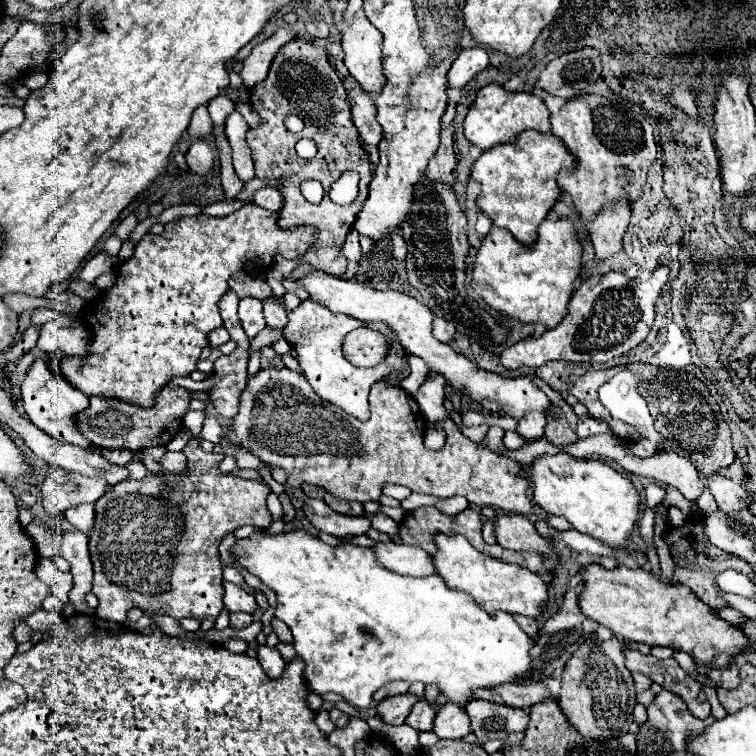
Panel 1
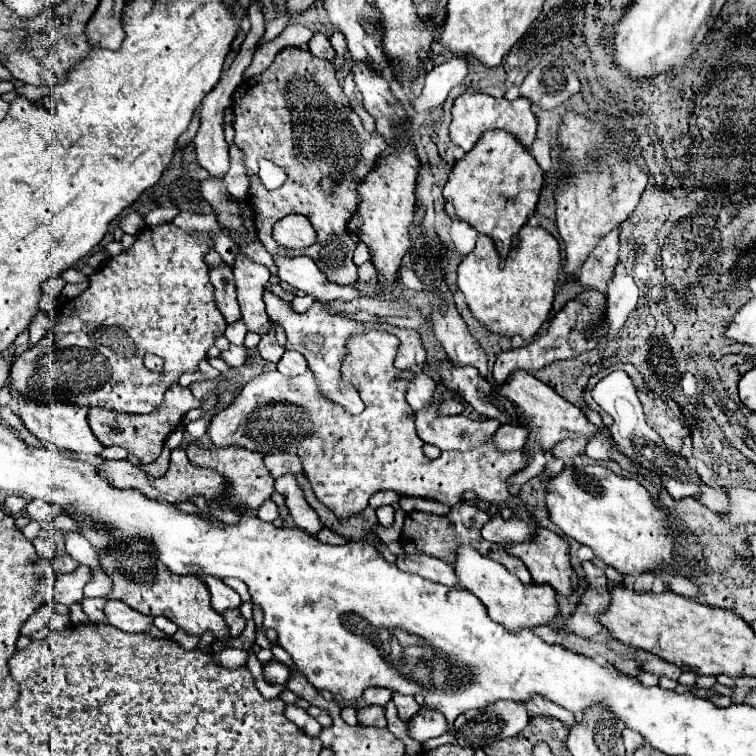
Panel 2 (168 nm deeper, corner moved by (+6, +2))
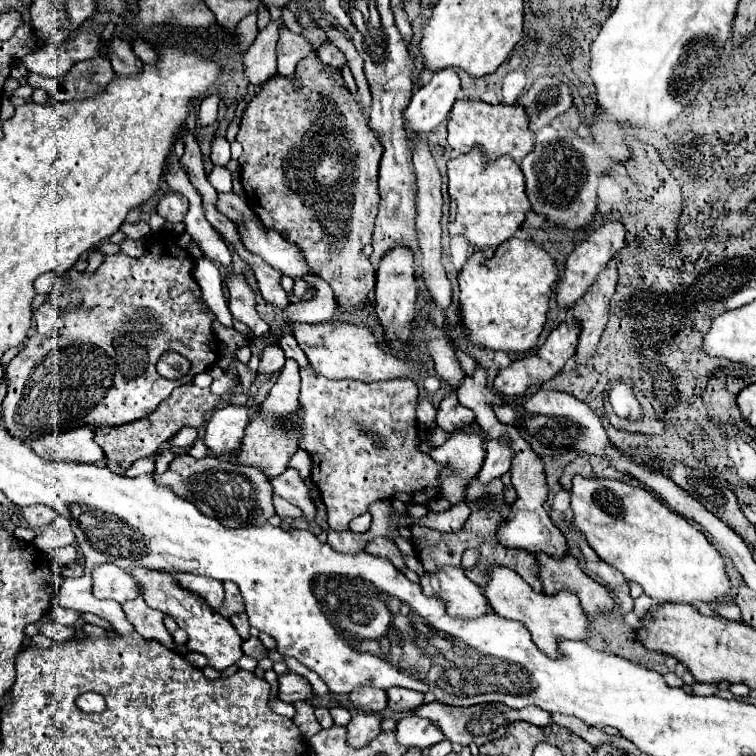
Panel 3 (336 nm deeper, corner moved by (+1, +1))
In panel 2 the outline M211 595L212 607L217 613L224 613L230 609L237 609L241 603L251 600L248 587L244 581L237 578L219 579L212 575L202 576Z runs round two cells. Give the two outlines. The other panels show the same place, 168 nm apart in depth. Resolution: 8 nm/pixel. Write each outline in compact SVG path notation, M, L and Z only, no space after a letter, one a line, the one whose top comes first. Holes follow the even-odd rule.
M205 575L202 576L202 581L206 583L208 591L210 591L212 607L214 607L217 613L237 609L243 603L240 595L228 586L225 580L212 575Z
M225 578L226 584L230 586L238 595L241 597L241 601L248 602L251 600L251 595L248 592L248 587L246 586L246 583L244 581L241 581L241 579L237 578Z

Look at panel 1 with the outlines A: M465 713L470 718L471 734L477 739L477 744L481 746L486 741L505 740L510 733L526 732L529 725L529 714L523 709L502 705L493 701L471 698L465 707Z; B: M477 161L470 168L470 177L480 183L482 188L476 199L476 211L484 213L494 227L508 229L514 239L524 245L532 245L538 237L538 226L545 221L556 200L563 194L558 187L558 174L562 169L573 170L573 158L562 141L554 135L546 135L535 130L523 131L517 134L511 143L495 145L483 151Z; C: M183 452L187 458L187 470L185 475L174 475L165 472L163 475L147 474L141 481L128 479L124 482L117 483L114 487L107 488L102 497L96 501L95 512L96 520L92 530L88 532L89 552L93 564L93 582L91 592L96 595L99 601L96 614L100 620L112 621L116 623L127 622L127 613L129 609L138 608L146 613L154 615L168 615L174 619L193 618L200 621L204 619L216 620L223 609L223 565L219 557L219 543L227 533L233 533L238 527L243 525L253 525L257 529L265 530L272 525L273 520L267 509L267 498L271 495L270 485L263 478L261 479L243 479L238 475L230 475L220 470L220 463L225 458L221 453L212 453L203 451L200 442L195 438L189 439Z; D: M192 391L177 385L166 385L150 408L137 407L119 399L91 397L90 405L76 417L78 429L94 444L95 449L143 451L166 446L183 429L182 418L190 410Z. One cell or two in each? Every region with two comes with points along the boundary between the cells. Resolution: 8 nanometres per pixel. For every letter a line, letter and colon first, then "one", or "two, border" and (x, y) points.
A: one
B: one
C: one
D: one

